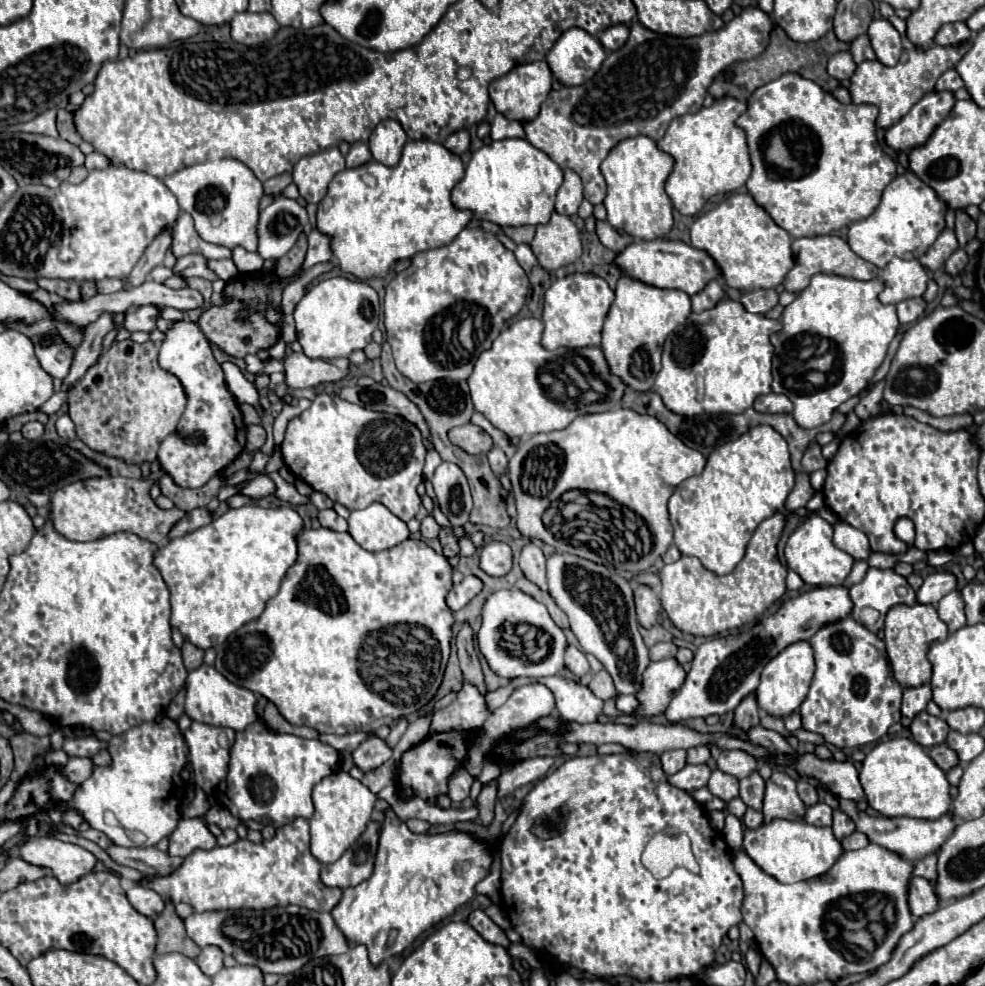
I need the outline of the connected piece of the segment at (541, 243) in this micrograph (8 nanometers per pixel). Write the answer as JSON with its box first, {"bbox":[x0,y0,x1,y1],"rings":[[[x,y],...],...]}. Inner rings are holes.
{"bbox":[530,213,582,269],"rings":[[[552,213],[552,219],[546,225],[536,227],[536,237],[530,247],[544,269],[560,269],[582,255],[580,229],[568,215]]]}

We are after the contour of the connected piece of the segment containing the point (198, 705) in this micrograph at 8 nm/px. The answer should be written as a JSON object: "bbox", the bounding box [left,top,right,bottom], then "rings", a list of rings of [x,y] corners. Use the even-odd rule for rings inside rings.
{"bbox":[184,663,258,731],"rings":[[[202,663],[198,669],[188,673],[184,707],[186,707],[186,715],[192,721],[200,721],[200,723],[216,725],[216,727],[230,727],[234,731],[242,731],[250,723],[254,723],[258,719],[256,711],[254,711],[254,703],[256,703],[256,695],[252,691],[230,683],[224,675],[220,675],[214,667],[210,667],[206,663]]]}

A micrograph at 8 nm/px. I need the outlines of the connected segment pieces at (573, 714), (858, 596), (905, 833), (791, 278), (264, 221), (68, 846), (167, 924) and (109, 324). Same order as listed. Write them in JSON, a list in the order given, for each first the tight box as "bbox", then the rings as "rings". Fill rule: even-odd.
[{"bbox":[538,677,604,723],"rings":[[[542,677],[538,681],[544,683],[554,693],[556,709],[564,719],[570,719],[570,721],[576,721],[576,723],[594,723],[594,721],[598,721],[598,717],[602,713],[602,707],[604,707],[604,701],[598,699],[588,687],[578,685],[576,681],[564,679],[564,677]]]},{"bbox":[850,569,916,633],"rings":[[[868,569],[858,585],[850,587],[850,599],[854,603],[852,617],[858,619],[862,607],[872,607],[880,613],[880,619],[870,627],[878,633],[884,627],[884,617],[888,609],[896,603],[914,605],[916,591],[908,585],[906,577],[898,575],[894,569]]]},{"bbox":[840,799,956,861],"rings":[[[840,799],[840,805],[852,817],[852,821],[856,823],[856,831],[864,833],[870,839],[870,843],[876,843],[876,845],[880,845],[880,847],[900,855],[906,861],[916,861],[916,859],[922,859],[922,857],[926,857],[930,853],[936,853],[938,847],[950,837],[950,831],[954,831],[954,827],[956,827],[956,821],[952,819],[952,815],[942,815],[936,821],[930,821],[930,819],[910,819],[910,817],[888,819],[888,817],[868,815],[868,813],[860,811],[856,805],[846,803],[842,799]]]},{"bbox":[784,235,878,293],"rings":[[[820,235],[820,237],[804,237],[804,239],[794,239],[792,241],[792,253],[794,253],[794,267],[790,269],[790,273],[786,275],[784,287],[786,291],[794,291],[800,293],[802,289],[808,287],[812,275],[816,273],[834,273],[834,275],[842,275],[842,277],[852,277],[852,279],[874,279],[878,275],[878,267],[860,259],[844,239],[836,237],[836,235]]]},{"bbox":[258,195,308,259],"rings":[[[276,195],[274,201],[260,211],[258,219],[258,253],[262,259],[280,259],[294,247],[304,223],[308,223],[306,209],[294,199]]]},{"bbox":[20,837,96,885],"rings":[[[34,837],[22,843],[20,859],[36,867],[50,869],[62,885],[78,881],[96,865],[96,857],[86,849],[72,843],[62,843],[52,837]]]},{"bbox":[154,899,200,959],"rings":[[[166,899],[166,909],[160,913],[160,917],[154,921],[158,943],[156,943],[156,953],[164,955],[170,951],[182,953],[190,959],[196,959],[200,953],[200,947],[186,935],[182,919],[176,915],[174,905]]]},{"bbox":[62,313,114,391],"rings":[[[106,313],[98,321],[94,321],[90,327],[84,329],[84,341],[78,347],[78,351],[74,353],[74,359],[72,359],[72,365],[70,365],[70,373],[62,381],[62,391],[68,391],[74,383],[78,383],[80,377],[86,373],[86,369],[98,359],[98,355],[102,351],[102,339],[114,327],[112,317],[114,315]]]}]

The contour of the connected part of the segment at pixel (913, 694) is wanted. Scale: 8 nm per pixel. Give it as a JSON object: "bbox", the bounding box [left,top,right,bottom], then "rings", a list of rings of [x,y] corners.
{"bbox":[902,685,932,719],"rings":[[[922,685],[922,687],[914,687],[914,689],[904,689],[902,715],[906,715],[908,719],[912,719],[914,715],[918,715],[920,711],[926,709],[926,703],[930,699],[932,699],[930,685]]]}

